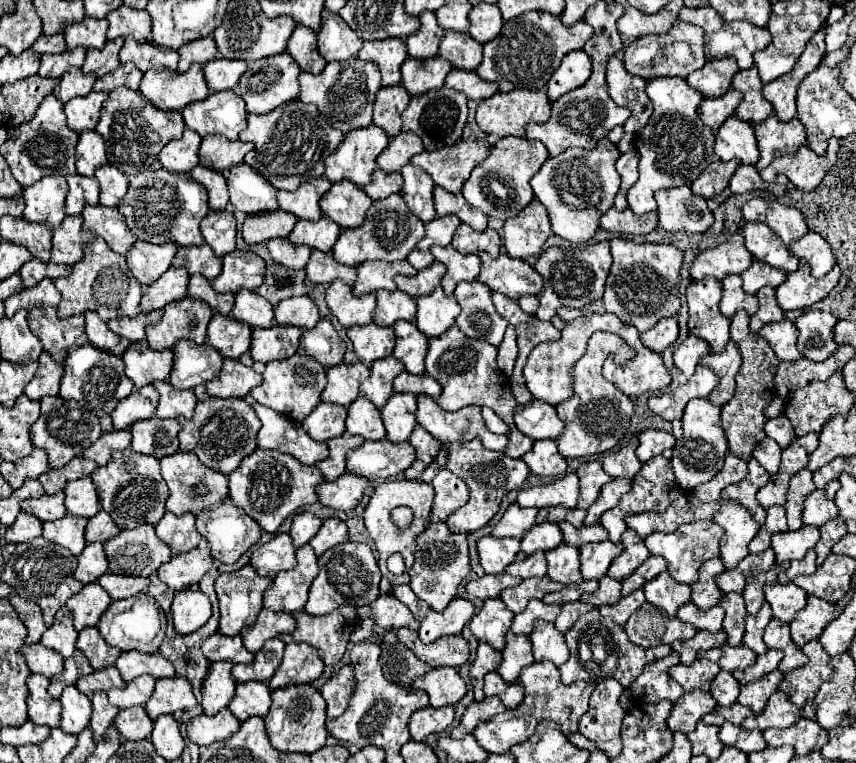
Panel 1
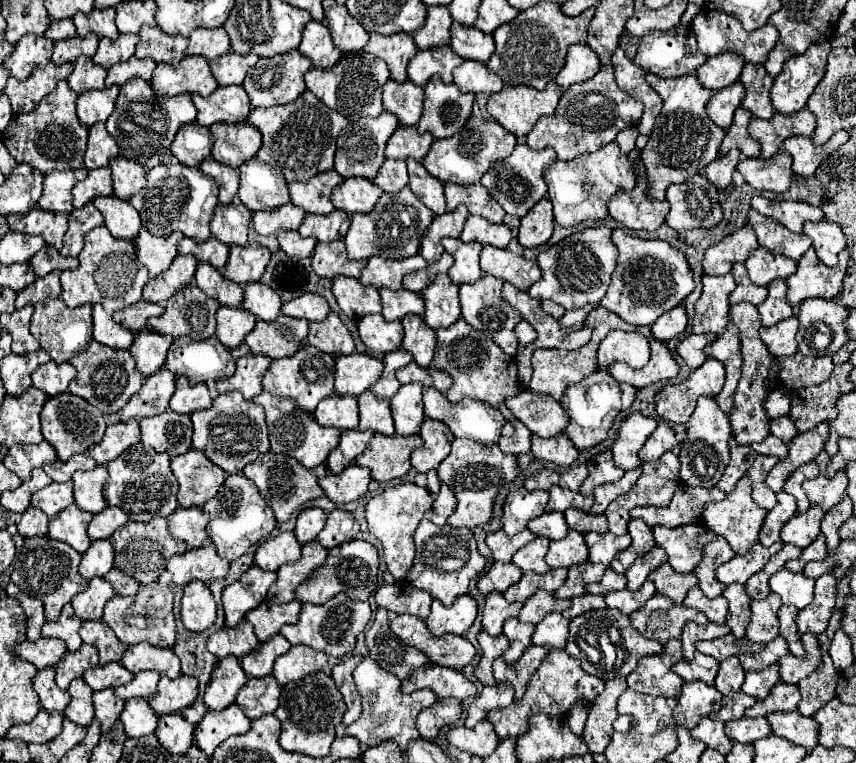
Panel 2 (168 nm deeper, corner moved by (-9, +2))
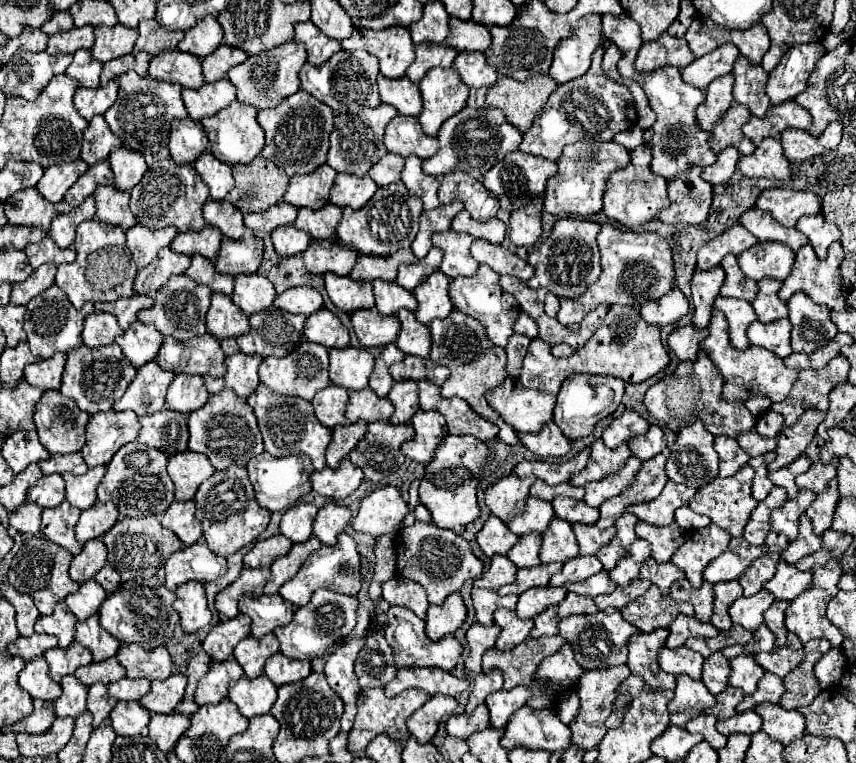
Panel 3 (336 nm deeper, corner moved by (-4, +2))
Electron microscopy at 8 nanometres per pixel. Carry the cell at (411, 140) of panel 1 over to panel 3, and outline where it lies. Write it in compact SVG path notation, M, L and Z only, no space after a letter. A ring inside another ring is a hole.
M396 115L386 125L384 145L390 153L398 153L402 157L416 155L420 159L428 159L438 151L438 139L424 135L418 121L404 115Z

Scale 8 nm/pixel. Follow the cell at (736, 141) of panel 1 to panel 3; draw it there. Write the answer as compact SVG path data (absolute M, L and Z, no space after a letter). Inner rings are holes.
M734 103L722 117L722 121L712 129L712 137L710 147L714 153L720 153L726 147L736 147L742 155L750 155L754 153L754 143L742 133L742 125L750 119L750 111L744 105Z

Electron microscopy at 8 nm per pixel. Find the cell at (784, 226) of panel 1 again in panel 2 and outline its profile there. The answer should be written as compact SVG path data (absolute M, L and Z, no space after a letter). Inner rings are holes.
M753 197L753 209L773 221L785 225L793 233L801 233L805 221L823 219L823 211L805 201L771 201L767 197Z

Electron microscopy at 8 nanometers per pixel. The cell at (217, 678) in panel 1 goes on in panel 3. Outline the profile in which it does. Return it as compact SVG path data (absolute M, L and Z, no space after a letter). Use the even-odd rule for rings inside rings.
M226 659L226 661L212 661L210 673L202 677L196 689L196 703L198 705L218 705L222 699L228 697L228 685L244 675L242 667L238 665L236 659Z

